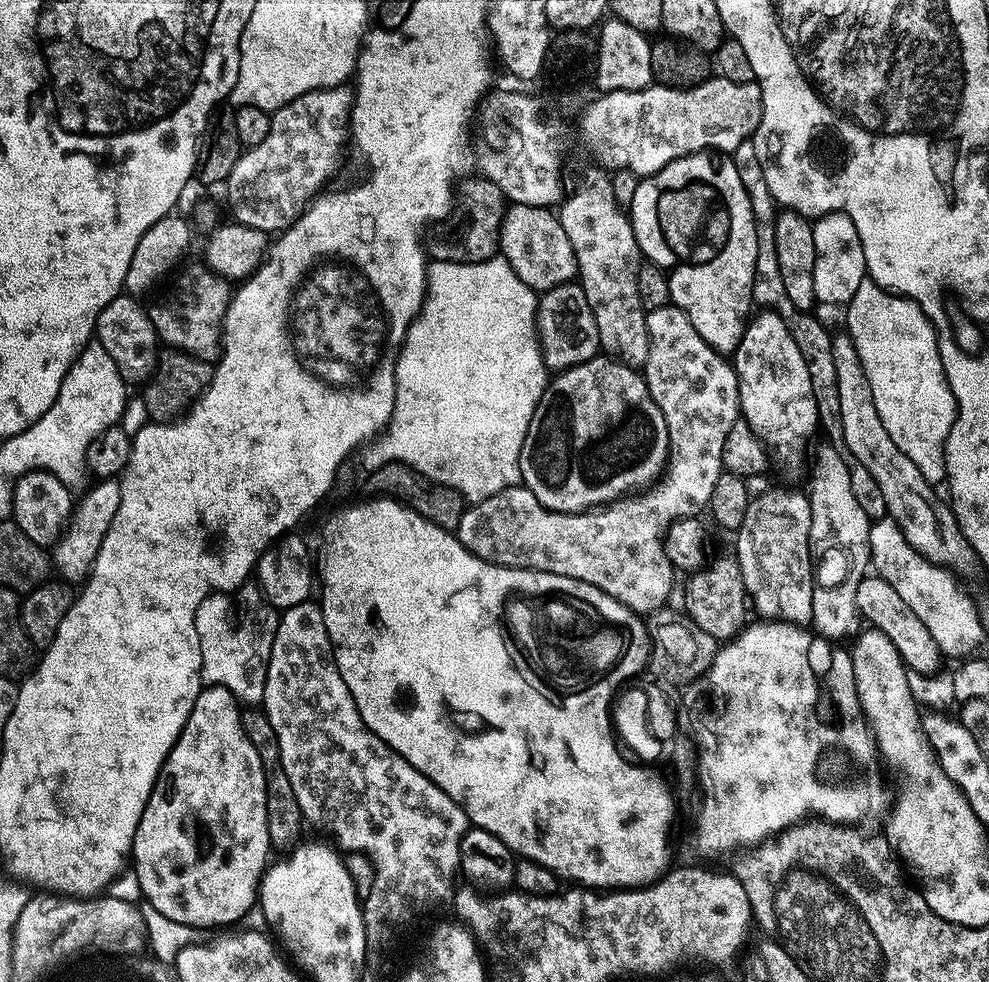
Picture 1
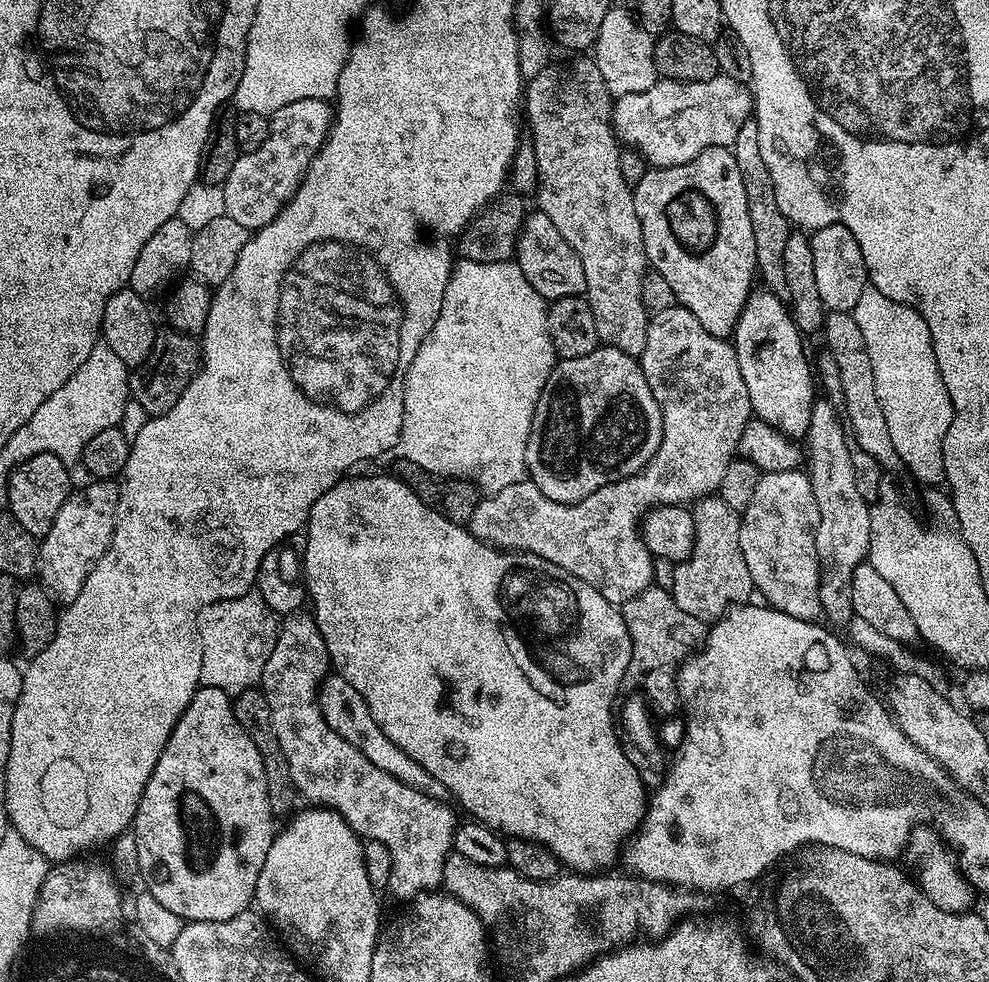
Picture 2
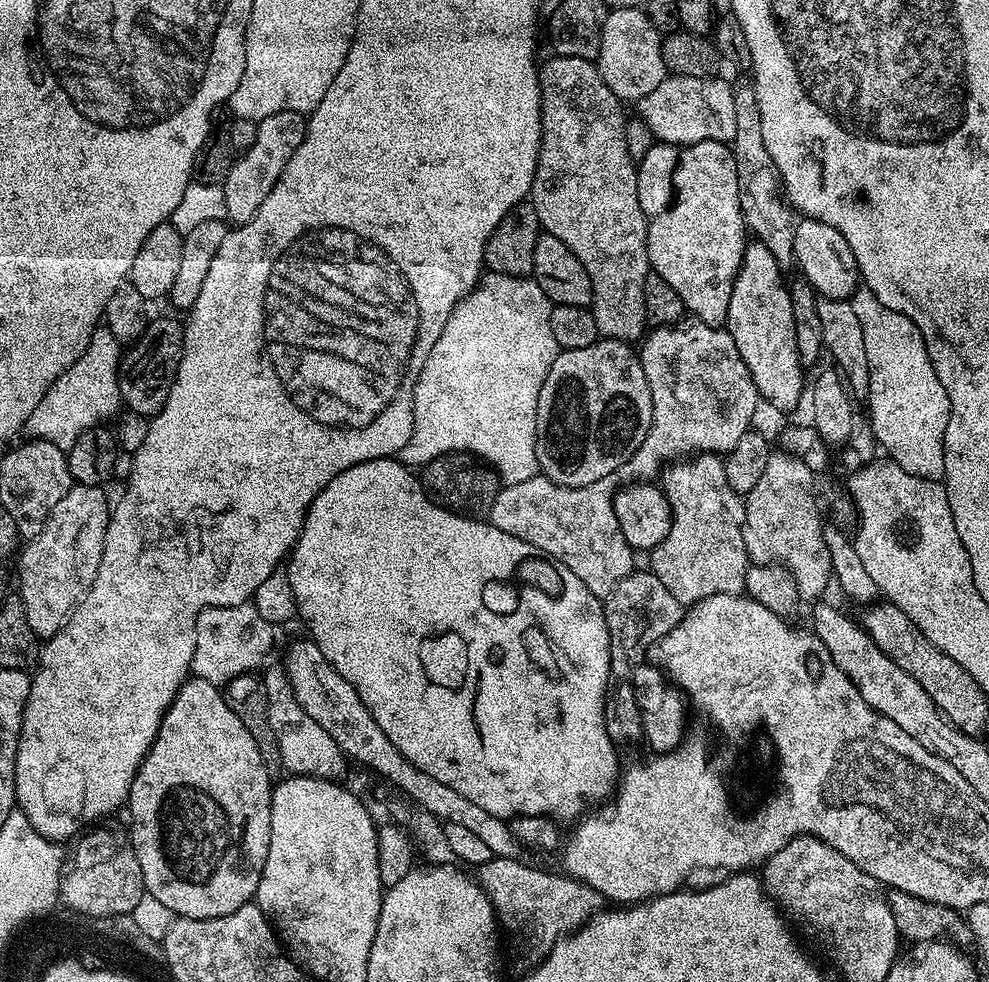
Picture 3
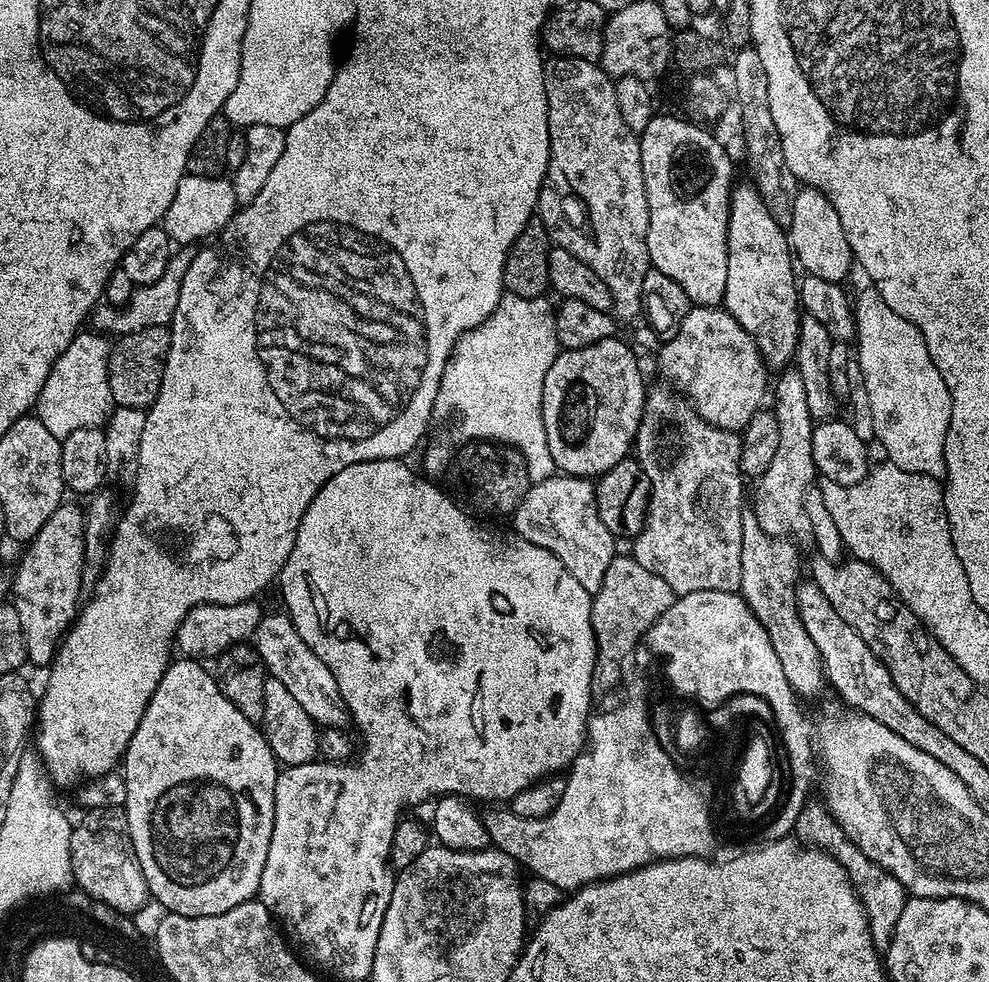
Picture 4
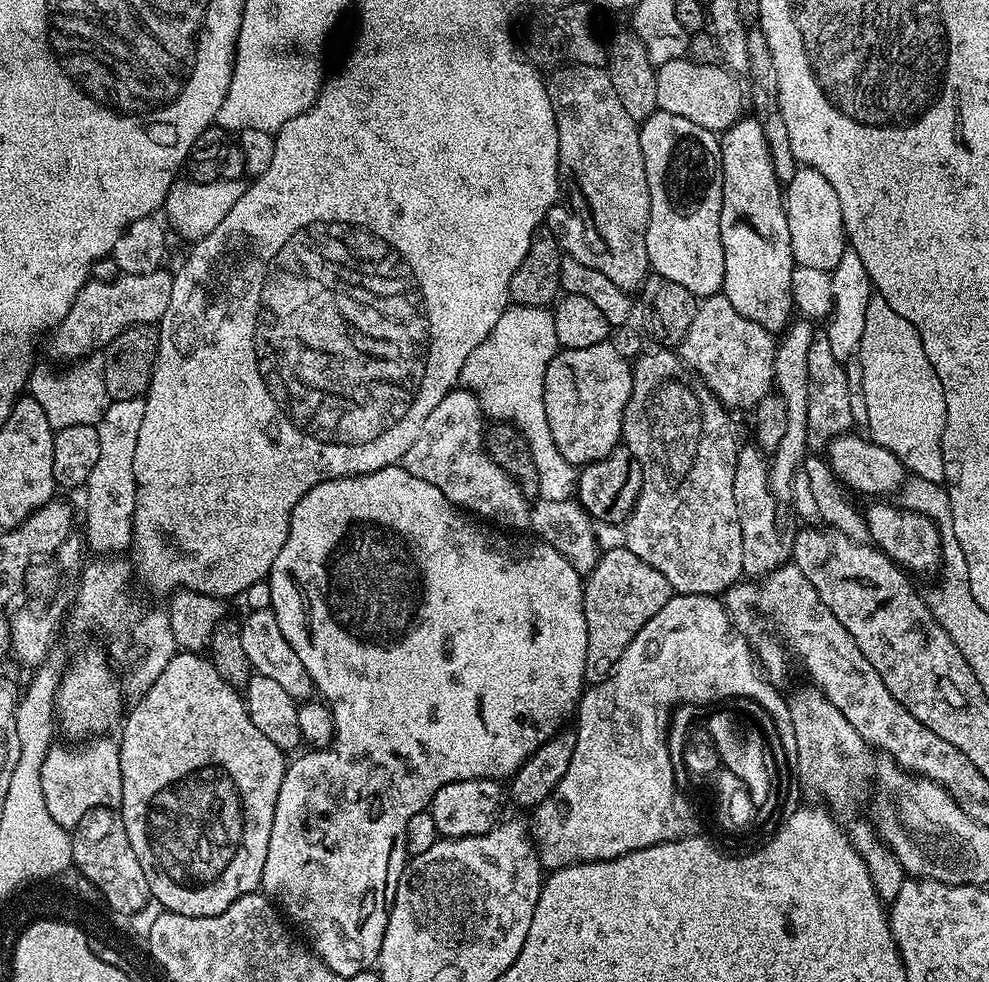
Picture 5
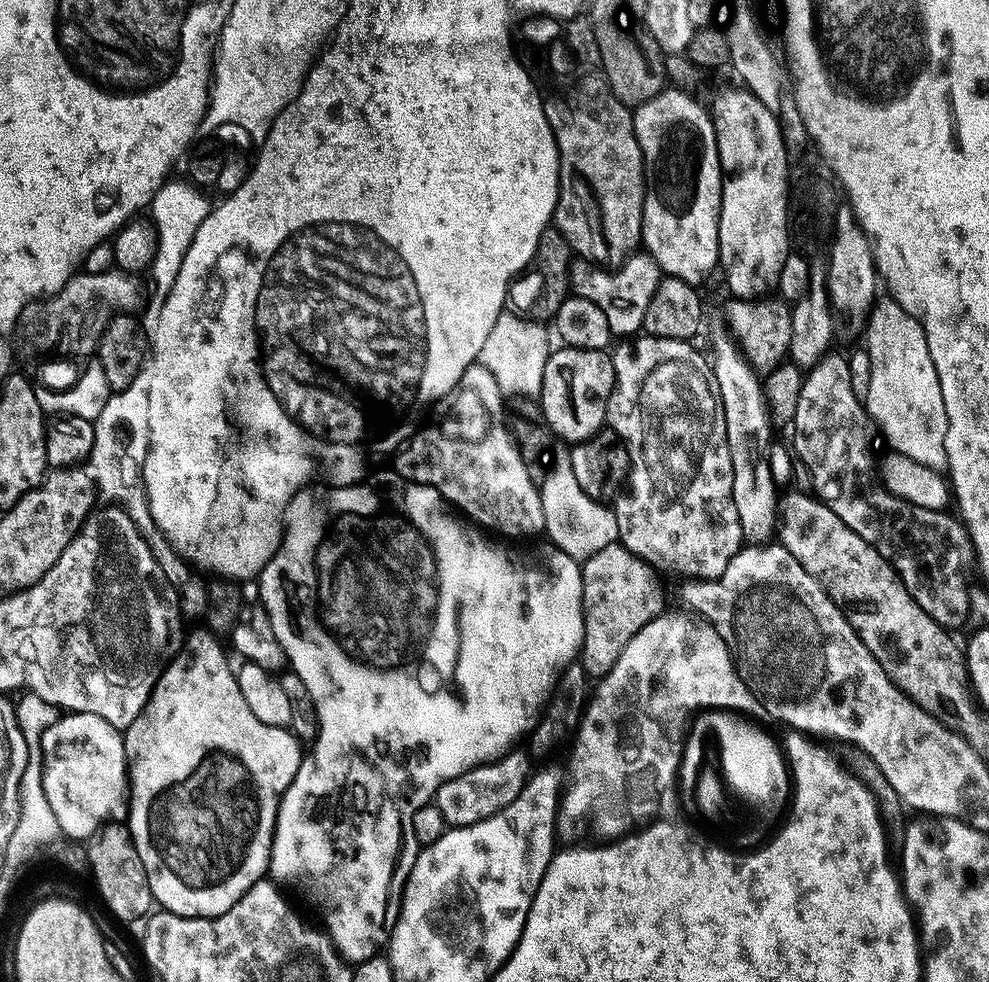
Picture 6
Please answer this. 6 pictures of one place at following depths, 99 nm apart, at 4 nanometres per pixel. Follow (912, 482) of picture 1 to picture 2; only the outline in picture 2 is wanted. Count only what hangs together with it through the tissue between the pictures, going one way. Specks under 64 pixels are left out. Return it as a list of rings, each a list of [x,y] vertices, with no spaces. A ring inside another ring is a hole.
[[[829,311],[824,318],[823,336],[823,347],[834,358],[834,363],[838,365],[838,378],[842,378],[842,412],[846,417],[851,439],[862,446],[862,450],[866,450],[870,458],[880,463],[881,469],[897,467],[896,451],[894,444],[890,442],[890,430],[886,430],[886,418],[878,402],[878,390],[874,386],[874,366],[870,366],[870,354],[866,354],[862,330],[858,330],[858,322],[854,322],[851,311]]]

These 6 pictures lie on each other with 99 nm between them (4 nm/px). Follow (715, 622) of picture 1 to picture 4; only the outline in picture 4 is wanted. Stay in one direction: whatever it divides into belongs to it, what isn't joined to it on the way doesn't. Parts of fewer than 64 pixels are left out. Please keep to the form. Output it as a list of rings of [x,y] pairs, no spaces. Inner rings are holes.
[[[663,386],[664,388],[652,388],[647,389],[644,397],[644,413],[642,414],[642,422],[638,426],[636,431],[636,442],[634,445],[634,459],[642,466],[642,470],[646,474],[646,478],[650,482],[650,494],[648,495],[648,517],[644,519],[644,528],[637,534],[631,541],[632,548],[630,548],[630,555],[633,556],[640,563],[641,566],[646,566],[646,570],[650,570],[653,574],[658,574],[658,578],[662,578],[662,582],[666,582],[666,586],[670,586],[670,590],[679,595],[685,596],[686,594],[694,594],[695,592],[701,592],[702,590],[718,590],[719,592],[735,592],[739,593],[740,583],[742,582],[742,514],[745,510],[745,503],[742,502],[744,498],[744,483],[746,483],[745,477],[740,470],[740,436],[734,432],[728,432],[724,428],[714,426],[710,422],[706,422],[697,414],[696,409],[693,408],[692,403],[688,401],[685,396],[680,395],[679,392],[673,390],[671,387]]]

